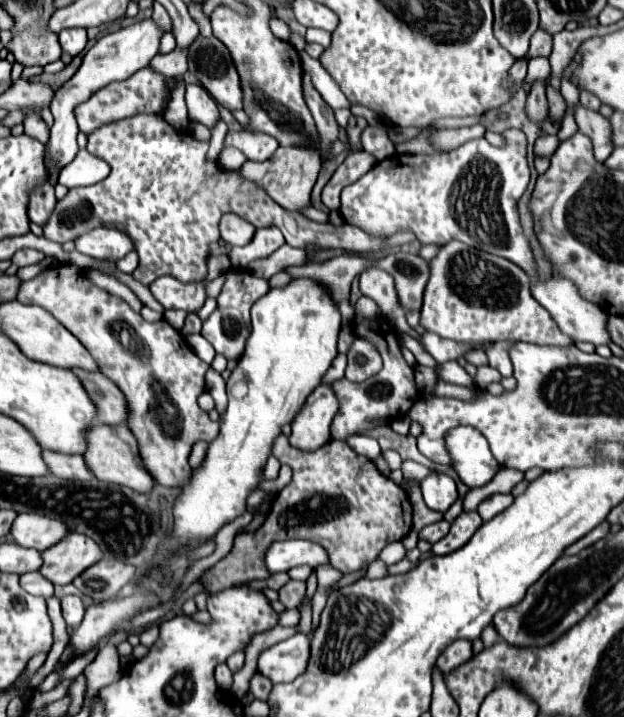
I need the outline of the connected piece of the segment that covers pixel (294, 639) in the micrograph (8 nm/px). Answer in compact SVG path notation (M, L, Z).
M295 634L259 656L259 672L265 674L273 684L293 682L305 672L309 662L309 636Z

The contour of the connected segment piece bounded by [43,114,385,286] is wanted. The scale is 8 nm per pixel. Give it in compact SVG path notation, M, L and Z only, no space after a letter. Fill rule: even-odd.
M135 114L133 118L123 118L121 122L111 122L109 126L101 126L101 130L95 130L89 134L87 150L97 158L103 158L111 167L111 174L91 186L85 188L71 188L65 198L61 198L43 226L43 236L47 240L65 244L69 240L79 238L83 232L89 232L97 226L109 226L117 228L121 232L127 232L137 246L139 254L139 266L133 272L133 276L149 286L159 276L173 276L181 282L203 282L207 274L205 256L209 252L211 242L219 242L219 220L225 212L235 212L249 222L253 222L255 228L265 226L277 226L287 244L293 248L305 248L307 244L317 244L323 250L325 248L343 248L349 252L371 252L379 250L383 246L383 238L373 238L367 232L363 232L357 226L343 224L343 226L331 226L331 224L317 224L307 220L301 214L289 214L289 210L281 208L277 202L269 198L263 188L257 184L243 180L235 172L223 170L217 160L209 162L207 156L207 142L197 142L189 132L177 132L173 130L161 116L157 114Z

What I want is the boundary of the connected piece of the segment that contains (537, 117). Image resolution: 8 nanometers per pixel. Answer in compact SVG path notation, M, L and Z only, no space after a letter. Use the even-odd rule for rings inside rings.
M537 80L527 96L525 102L525 112L527 118L531 122L543 122L549 118L549 106L547 106L547 98L545 98L545 84L541 80Z

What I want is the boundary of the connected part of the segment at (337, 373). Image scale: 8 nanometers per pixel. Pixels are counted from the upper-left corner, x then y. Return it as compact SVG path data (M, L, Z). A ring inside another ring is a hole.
M337 354L337 358L333 360L333 364L331 364L331 368L327 370L327 374L325 374L325 378L323 378L323 382L333 382L333 380L339 380L339 378L343 378L343 372L345 372L345 364L347 364L347 358L345 358L345 354Z

